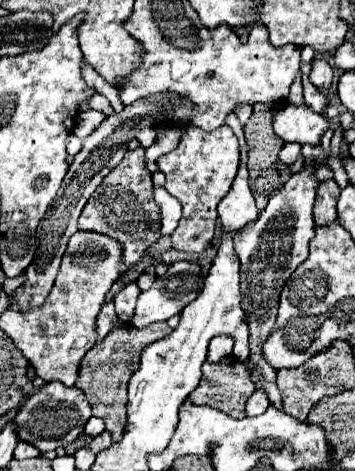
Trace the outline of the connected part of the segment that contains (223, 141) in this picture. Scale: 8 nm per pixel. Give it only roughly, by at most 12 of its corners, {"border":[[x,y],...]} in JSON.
{"border":[[185,127],[157,165],[183,205],[173,249],[201,253],[239,167],[231,127]]}

